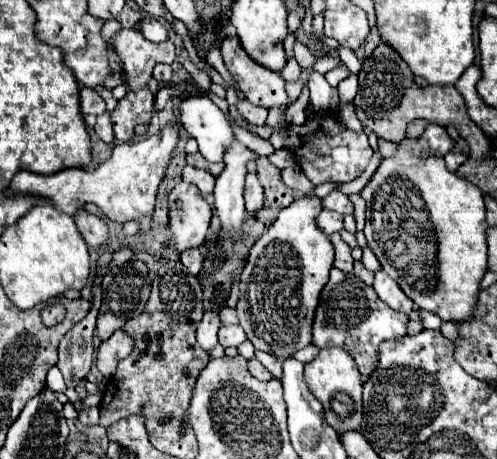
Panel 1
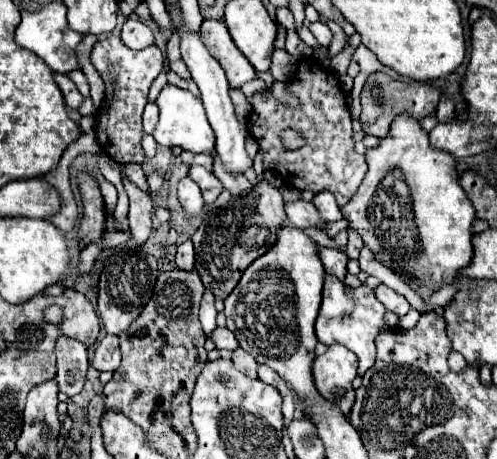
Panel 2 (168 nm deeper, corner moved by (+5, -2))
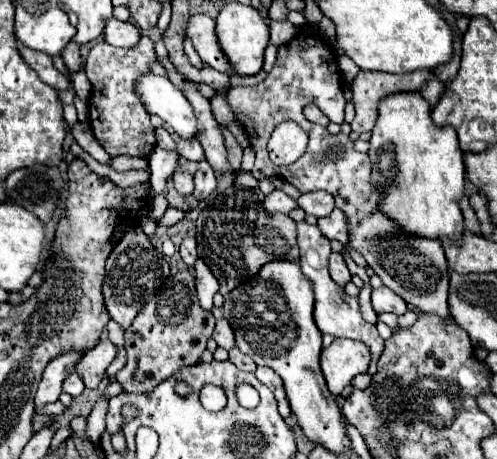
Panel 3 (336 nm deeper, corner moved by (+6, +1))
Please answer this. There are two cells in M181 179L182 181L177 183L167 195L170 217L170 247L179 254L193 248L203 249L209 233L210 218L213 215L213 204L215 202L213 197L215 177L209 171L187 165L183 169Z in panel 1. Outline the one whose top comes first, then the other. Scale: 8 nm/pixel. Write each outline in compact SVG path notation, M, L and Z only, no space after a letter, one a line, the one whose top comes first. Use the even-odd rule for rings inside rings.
M187 165L184 167L181 179L186 183L198 187L203 199L213 206L215 200L213 192L215 189L215 177L209 171L197 169Z
M183 180L176 184L167 199L170 247L179 254L193 248L203 249L213 206L203 199L198 187Z

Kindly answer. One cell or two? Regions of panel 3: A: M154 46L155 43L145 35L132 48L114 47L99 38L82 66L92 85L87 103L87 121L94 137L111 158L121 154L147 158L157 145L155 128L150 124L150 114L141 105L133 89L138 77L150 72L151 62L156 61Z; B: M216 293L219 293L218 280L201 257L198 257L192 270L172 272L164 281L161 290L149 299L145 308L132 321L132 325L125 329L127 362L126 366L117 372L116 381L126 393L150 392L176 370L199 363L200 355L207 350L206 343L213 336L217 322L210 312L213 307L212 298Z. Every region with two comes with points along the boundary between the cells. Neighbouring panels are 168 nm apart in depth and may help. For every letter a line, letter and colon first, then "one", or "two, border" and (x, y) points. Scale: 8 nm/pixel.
A: one
B: two, border (192, 270), (197, 300), (204, 309), (209, 311)

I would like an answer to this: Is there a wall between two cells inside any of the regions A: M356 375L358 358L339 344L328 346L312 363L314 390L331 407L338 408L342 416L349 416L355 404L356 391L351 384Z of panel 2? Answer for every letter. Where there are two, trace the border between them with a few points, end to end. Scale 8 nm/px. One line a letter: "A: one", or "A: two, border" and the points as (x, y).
A: one

